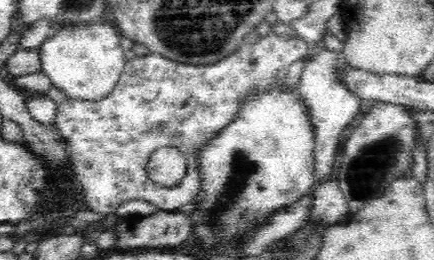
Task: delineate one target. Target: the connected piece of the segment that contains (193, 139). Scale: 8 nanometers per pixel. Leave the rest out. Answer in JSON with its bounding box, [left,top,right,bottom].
[55,31,314,214]

